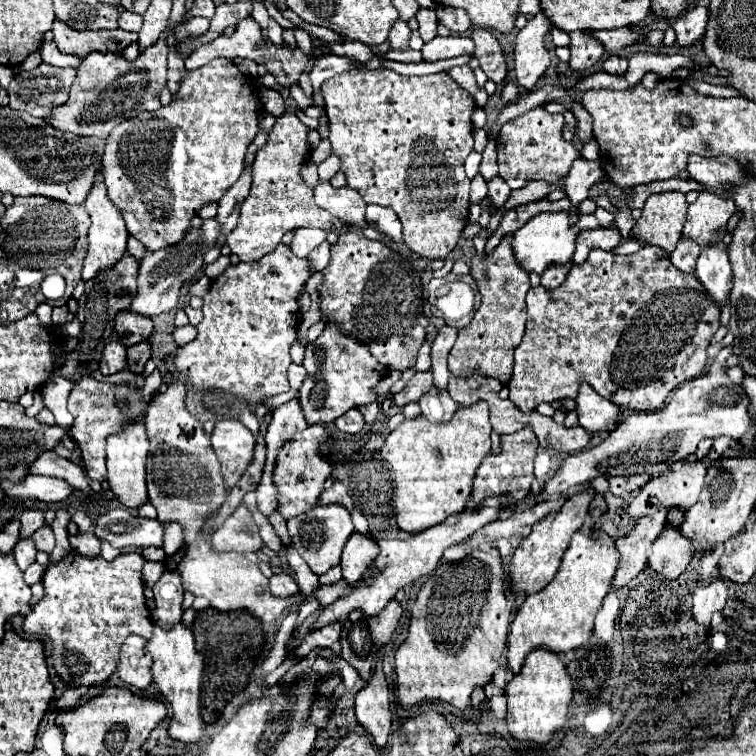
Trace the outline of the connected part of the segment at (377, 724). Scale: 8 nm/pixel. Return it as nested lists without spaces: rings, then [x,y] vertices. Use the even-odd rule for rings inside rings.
[[[375,668],[367,686],[357,692],[355,718],[357,724],[373,738],[373,744],[383,750],[391,734],[391,702],[387,680],[381,668]]]

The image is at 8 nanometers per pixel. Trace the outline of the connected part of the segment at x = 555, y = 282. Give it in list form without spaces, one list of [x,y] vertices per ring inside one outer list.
[[[571,262],[563,266],[549,266],[541,276],[541,286],[545,286],[545,290],[555,290],[557,286],[561,286],[561,282],[565,282],[569,270],[571,270]]]

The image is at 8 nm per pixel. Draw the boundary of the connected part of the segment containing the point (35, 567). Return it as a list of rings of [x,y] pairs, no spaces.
[[[33,562],[33,564],[25,570],[25,582],[27,582],[29,586],[31,586],[31,584],[35,584],[35,582],[41,582],[43,574],[45,574],[45,566],[41,566],[41,564]]]

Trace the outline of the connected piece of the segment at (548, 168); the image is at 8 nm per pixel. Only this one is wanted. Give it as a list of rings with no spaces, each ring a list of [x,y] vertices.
[[[535,108],[525,116],[507,122],[497,138],[497,162],[499,176],[509,184],[511,190],[523,186],[531,180],[543,180],[547,184],[557,184],[569,174],[569,166],[579,158],[579,150],[565,142],[561,136],[563,116],[553,116],[545,108]]]

